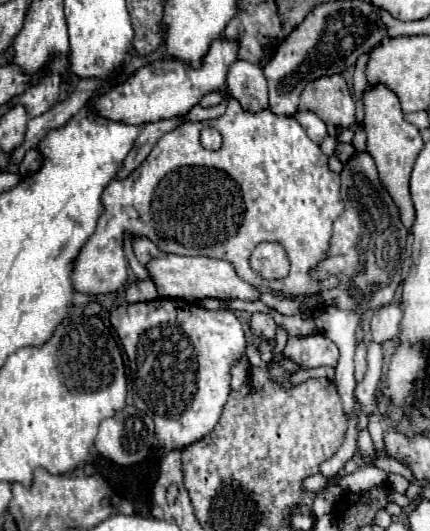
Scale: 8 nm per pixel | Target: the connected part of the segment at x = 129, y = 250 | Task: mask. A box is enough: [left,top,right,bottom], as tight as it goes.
[124,233,150,280]

